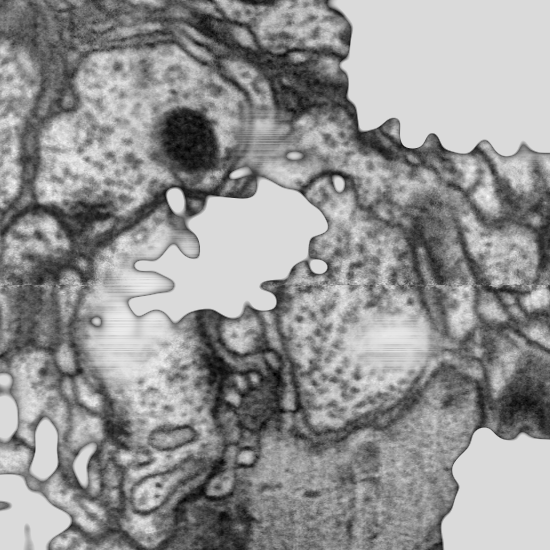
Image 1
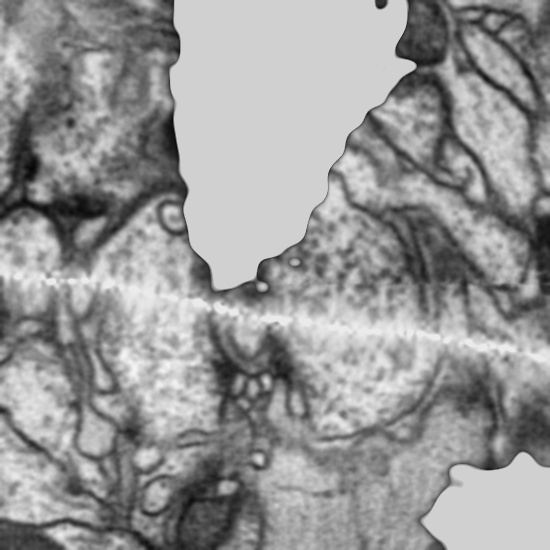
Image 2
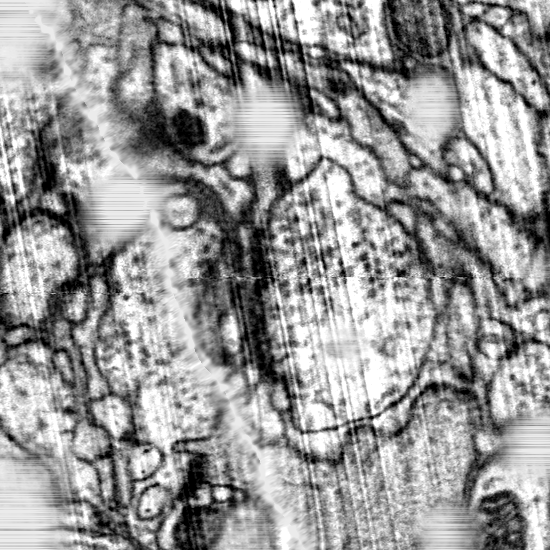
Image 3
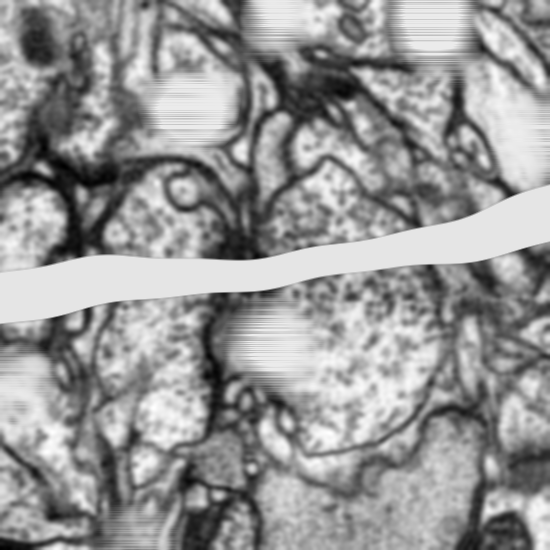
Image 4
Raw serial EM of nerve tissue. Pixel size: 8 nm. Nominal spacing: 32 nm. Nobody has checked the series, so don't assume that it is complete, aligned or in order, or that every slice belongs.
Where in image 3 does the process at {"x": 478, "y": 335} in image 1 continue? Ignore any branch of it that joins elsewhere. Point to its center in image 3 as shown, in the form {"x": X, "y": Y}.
{"x": 494, "y": 338}

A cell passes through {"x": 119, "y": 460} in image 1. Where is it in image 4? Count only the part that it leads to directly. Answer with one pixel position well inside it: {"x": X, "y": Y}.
{"x": 146, "y": 464}

